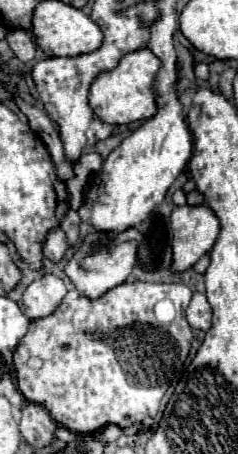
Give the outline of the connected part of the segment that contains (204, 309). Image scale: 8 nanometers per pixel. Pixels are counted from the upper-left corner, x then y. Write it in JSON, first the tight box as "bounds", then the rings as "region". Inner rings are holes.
{"bounds":[187,293,211,331],"region":[[[195,293],[187,307],[187,321],[193,329],[207,331],[211,327],[211,305],[203,293]]]}

